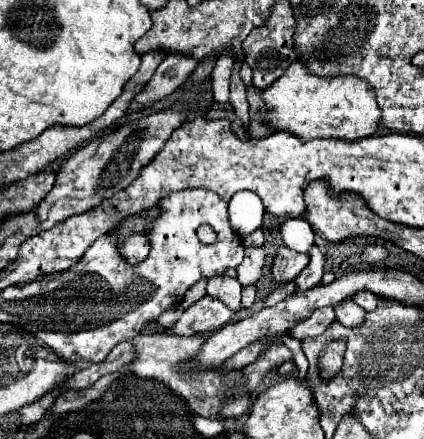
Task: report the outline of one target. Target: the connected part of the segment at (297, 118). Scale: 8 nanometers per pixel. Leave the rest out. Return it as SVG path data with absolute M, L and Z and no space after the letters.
M296 60L288 66L288 70L276 80L276 84L272 84L270 88L262 90L260 96L266 100L268 104L268 110L264 112L266 118L268 118L268 124L274 126L274 130L288 130L292 134L296 134L300 140L314 140L314 138L340 138L340 140L360 140L360 138L366 138L366 136L372 136L376 134L378 130L378 124L380 124L380 108L376 104L376 94L372 92L372 86L368 86L364 80L360 80L358 76L316 76L316 74L310 74L306 68L304 68L304 62Z

